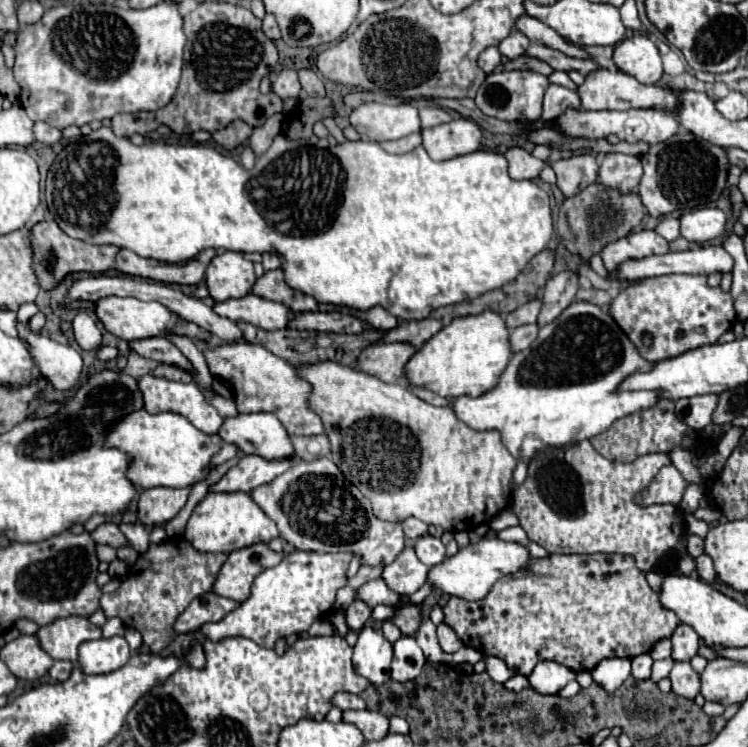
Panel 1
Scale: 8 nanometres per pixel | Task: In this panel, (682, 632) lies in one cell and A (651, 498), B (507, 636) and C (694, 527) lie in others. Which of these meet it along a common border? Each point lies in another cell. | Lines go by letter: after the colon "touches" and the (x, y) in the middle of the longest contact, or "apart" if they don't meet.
A: apart
B: touches (673, 629)
C: apart

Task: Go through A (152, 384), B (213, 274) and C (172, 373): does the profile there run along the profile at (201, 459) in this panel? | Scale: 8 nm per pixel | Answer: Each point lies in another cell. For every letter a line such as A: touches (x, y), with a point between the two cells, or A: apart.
A: touches (183, 416)
B: apart
C: apart

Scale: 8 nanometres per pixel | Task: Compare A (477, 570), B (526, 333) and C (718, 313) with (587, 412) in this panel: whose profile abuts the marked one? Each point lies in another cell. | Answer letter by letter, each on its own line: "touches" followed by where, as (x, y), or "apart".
A: apart
B: touches (529, 345)
C: touches (628, 337)

